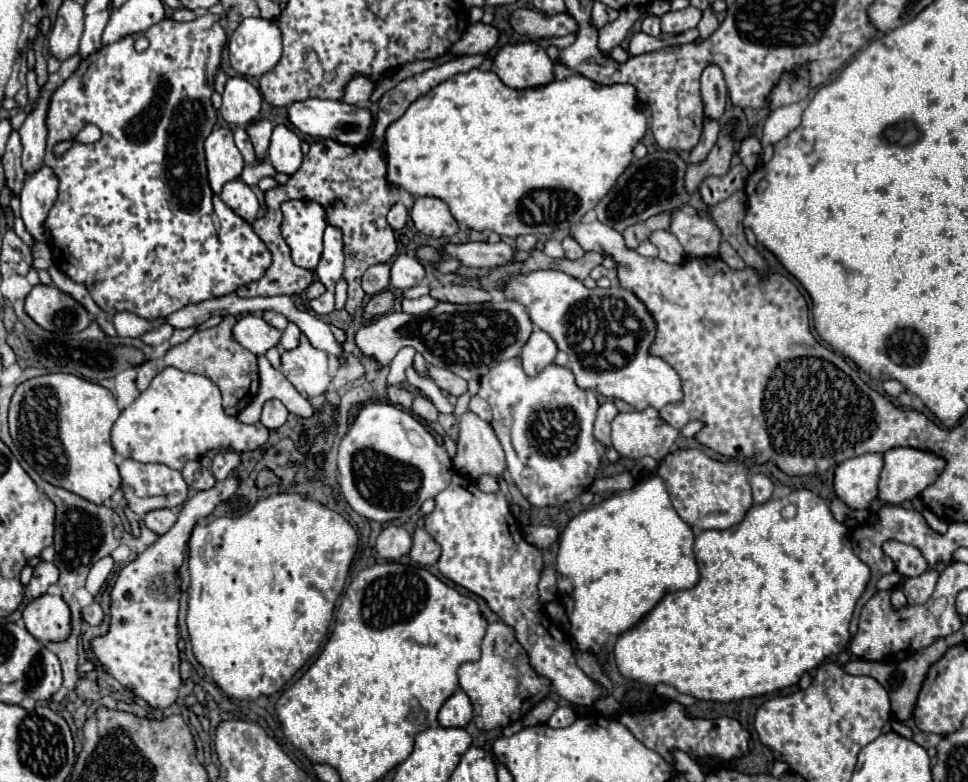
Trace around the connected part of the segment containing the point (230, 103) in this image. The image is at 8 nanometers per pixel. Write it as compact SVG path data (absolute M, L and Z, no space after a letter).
M231 76L225 82L221 116L225 122L235 126L247 126L259 118L261 94L259 90L243 76Z

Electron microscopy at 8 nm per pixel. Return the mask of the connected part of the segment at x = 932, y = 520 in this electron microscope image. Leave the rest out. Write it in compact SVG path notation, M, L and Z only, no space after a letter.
M923 510L923 516L925 516L927 524L929 524L935 532L945 532L945 530L947 530L947 522L941 520L937 514L933 514L931 510Z

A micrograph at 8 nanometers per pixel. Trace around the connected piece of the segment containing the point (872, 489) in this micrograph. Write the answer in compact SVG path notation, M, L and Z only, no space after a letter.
M861 454L841 462L835 470L835 494L851 510L867 510L877 498L883 454Z

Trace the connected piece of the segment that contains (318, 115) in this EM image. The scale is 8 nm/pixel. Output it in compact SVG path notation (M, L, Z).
M309 98L297 104L289 106L289 120L303 132L315 138L331 138L337 140L339 144L349 144L349 146L361 146L371 140L373 136L373 116L367 108L355 106L355 104L345 104L341 100L319 100L319 98Z

